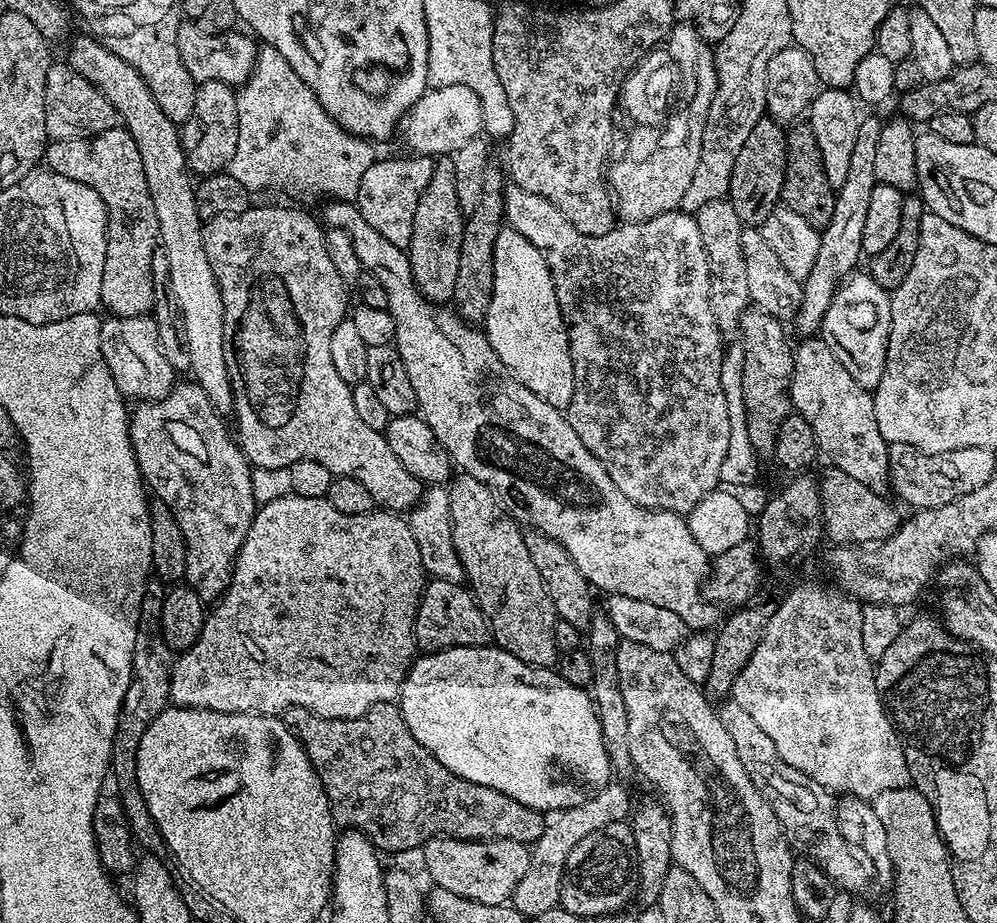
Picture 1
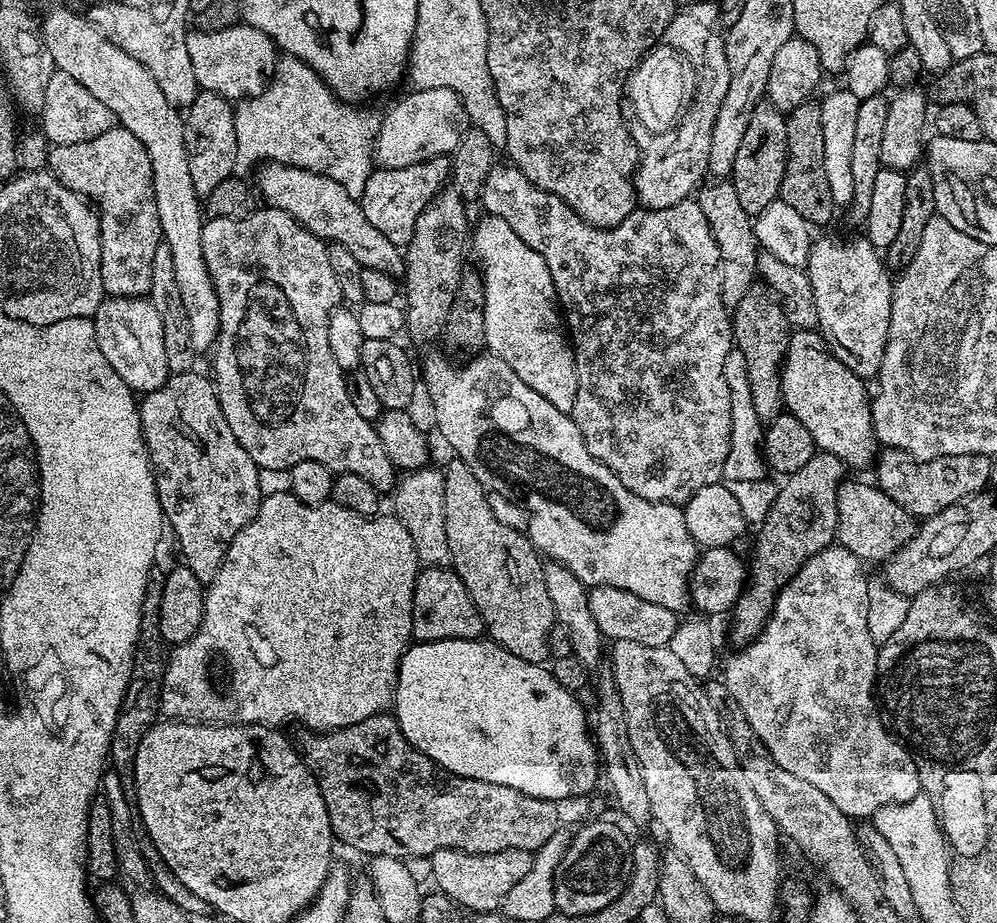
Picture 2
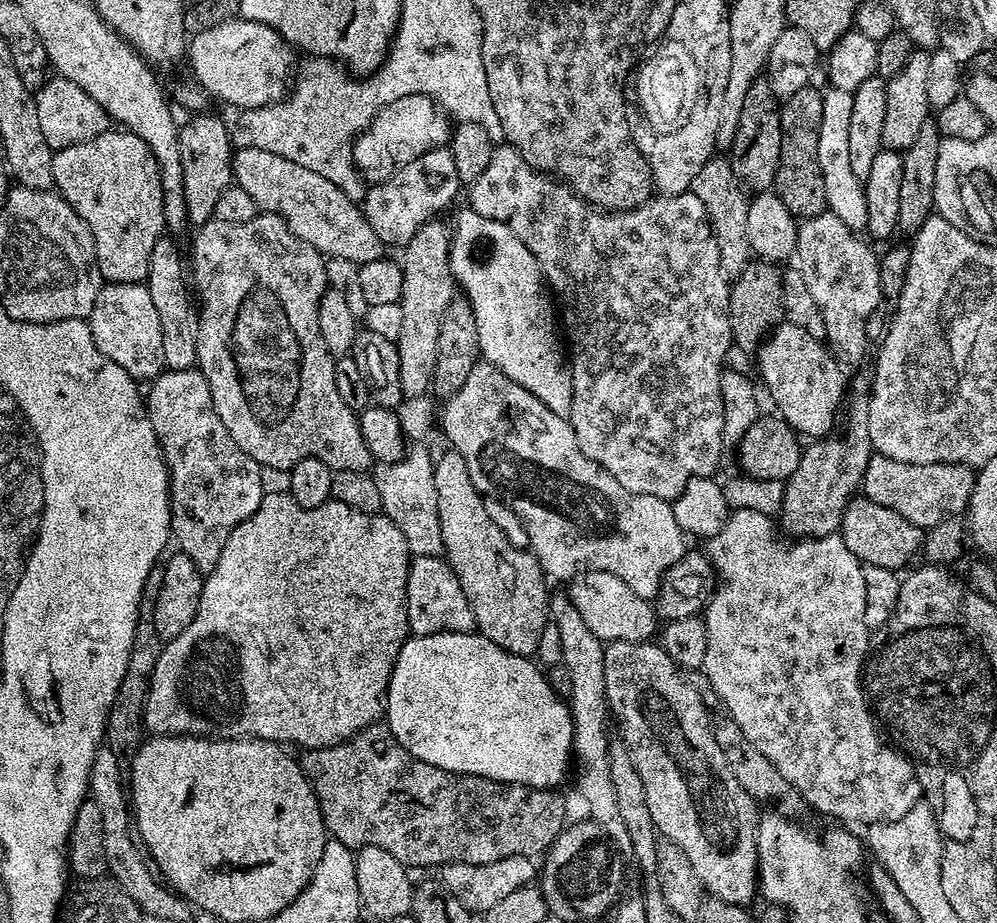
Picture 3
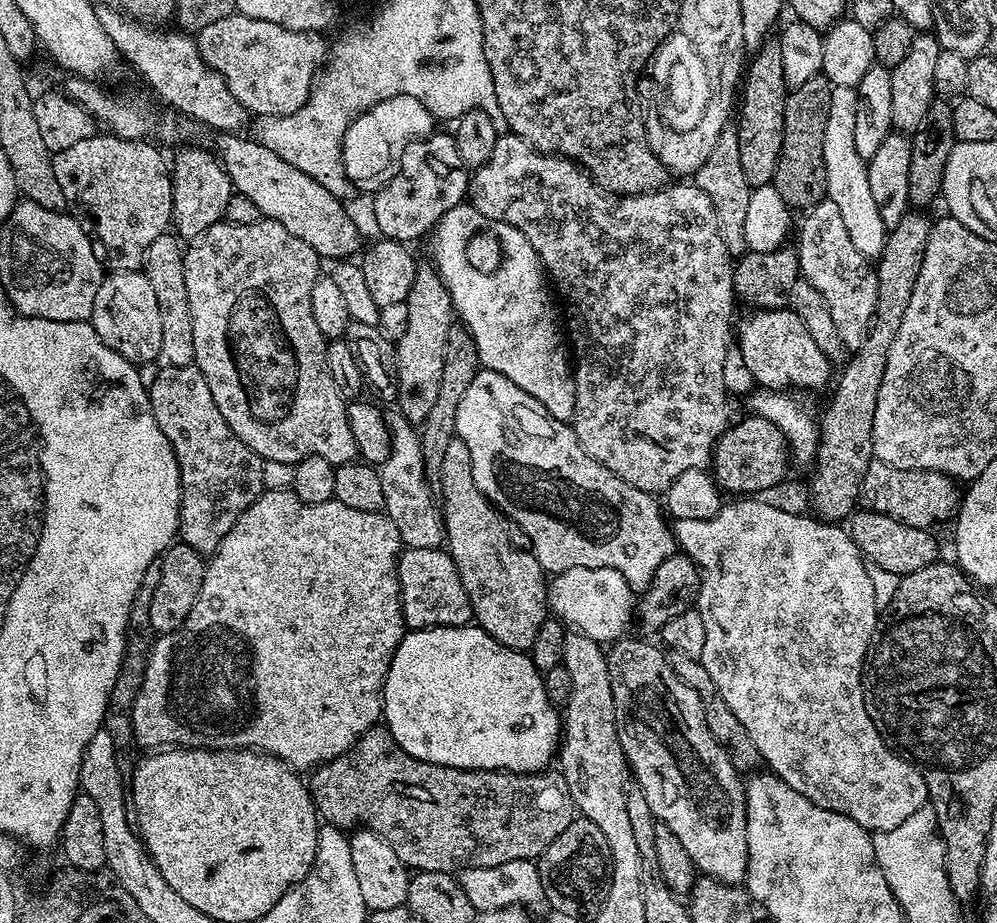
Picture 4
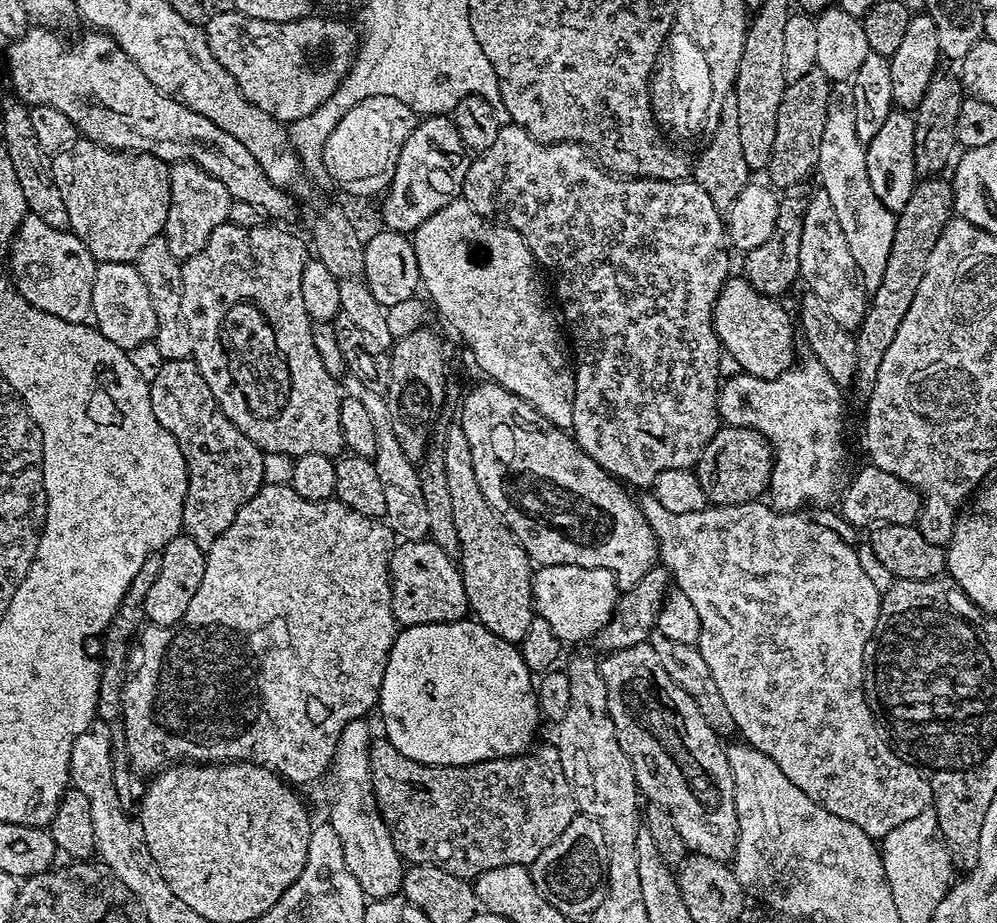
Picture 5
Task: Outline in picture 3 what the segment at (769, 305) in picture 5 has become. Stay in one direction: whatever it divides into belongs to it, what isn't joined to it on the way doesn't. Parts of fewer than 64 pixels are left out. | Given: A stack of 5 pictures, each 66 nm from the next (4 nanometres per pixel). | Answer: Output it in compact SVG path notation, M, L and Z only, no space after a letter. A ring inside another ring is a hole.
M785 322L773 328L764 343L759 345L759 356L760 376L776 403L775 411L801 437L823 438L829 435L835 424L837 427L846 400L846 376L844 380L845 369L827 343L814 338L814 334L802 326Z

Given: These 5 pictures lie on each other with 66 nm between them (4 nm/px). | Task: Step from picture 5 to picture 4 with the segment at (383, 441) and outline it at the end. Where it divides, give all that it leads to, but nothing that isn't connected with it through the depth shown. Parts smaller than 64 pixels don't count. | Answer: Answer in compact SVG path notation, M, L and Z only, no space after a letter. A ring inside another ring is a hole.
M398 410L389 411L386 419L392 432L392 445L386 462L378 468L382 478L384 512L394 522L404 548L441 547L445 543L444 523L437 497L426 478L419 431Z

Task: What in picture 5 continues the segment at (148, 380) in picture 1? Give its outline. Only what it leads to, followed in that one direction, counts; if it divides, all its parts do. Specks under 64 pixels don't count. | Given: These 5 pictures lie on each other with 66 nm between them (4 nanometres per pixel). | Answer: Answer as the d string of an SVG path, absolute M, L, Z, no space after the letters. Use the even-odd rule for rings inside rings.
M122 262L97 263L94 274L94 298L92 299L91 319L94 326L114 346L125 350L140 348L144 343L155 341L156 315L154 302L150 302L150 294L146 290L146 282L142 282L142 274L138 274L135 263Z

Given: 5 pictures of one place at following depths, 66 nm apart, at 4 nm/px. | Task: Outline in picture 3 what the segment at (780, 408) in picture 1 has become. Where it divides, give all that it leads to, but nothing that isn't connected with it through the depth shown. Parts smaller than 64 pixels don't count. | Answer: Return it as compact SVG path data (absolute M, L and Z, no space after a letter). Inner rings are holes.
M759 258L753 259L744 267L739 277L731 281L730 322L733 341L744 352L755 353L773 328L785 323L784 273L781 265Z

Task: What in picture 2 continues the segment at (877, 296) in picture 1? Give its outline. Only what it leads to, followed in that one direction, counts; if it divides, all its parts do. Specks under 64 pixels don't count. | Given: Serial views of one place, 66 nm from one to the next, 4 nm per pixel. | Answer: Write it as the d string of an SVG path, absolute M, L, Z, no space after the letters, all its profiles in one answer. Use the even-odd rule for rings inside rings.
M817 235L806 271L816 299L818 331L828 343L828 351L861 380L868 382L871 376L879 377L890 330L894 287L881 253L867 238L839 240L836 236Z

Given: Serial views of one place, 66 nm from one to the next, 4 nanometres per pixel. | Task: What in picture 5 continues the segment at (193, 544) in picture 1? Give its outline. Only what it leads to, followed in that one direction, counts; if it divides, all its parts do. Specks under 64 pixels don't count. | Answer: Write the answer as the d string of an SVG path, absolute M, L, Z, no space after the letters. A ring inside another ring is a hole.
M165 360L159 366L161 368L150 376L150 406L154 418L174 434L186 462L188 489L182 510L182 532L207 550L218 534L234 522L238 510L264 487L264 453L222 414L195 360Z

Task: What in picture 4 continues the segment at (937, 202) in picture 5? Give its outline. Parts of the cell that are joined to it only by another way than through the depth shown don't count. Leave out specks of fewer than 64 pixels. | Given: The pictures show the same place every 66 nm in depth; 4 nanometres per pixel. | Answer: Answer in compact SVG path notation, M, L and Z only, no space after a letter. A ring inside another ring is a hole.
M920 210L905 212L898 226L885 235L884 245L874 264L878 294L868 333L862 338L862 346L847 357L848 365L841 372L839 369L836 389L835 384L831 389L832 401L824 412L824 420L822 416L818 424L820 444L811 469L811 511L825 522L847 521L857 511L862 478L866 478L866 470L874 459L874 406L878 406L878 390L882 386L882 374L886 374L886 358L890 346L894 346L894 334L898 334L898 326L902 326L910 294L914 294L914 282L918 282L918 270L922 270L922 258L933 226L933 221L927 220L923 214Z

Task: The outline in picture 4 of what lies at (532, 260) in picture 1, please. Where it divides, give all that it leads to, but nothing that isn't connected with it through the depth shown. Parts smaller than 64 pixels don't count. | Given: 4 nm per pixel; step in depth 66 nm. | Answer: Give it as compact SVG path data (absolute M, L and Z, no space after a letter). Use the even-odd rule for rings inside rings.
M468 202L454 206L454 210L436 223L431 240L432 256L436 259L434 267L450 294L459 323L468 329L473 338L481 365L510 378L514 386L522 386L522 390L526 390L530 398L542 402L544 409L554 418L571 421L576 397L574 360L570 355L557 301L550 291L549 277L534 246L530 246L530 242L526 242L524 235L514 230L514 226L504 220L491 220L478 214L478 210Z

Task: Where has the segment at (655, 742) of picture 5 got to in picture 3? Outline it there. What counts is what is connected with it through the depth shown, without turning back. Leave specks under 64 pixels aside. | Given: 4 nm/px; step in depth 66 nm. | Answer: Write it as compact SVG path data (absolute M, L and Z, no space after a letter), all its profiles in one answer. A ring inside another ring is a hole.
M613 640L604 649L605 652L605 684L606 698L608 706L613 717L621 716L624 719L624 733L622 739L624 744L632 752L634 758L634 766L638 766L638 774L644 780L646 786L646 806L650 806L650 818L654 818L654 826L657 833L663 839L673 840L678 846L682 846L682 851L686 854L686 858L690 858L690 862L694 865L694 870L698 874L698 878L704 884L705 893L709 897L730 902L731 904L751 905L752 899L758 896L758 873L760 871L760 859L758 858L758 846L756 845L756 831L760 825L760 816L756 808L757 801L752 799L752 795L746 790L742 790L742 786L738 782L738 778L734 778L734 770L729 766L726 754L722 750L722 746L718 746L716 741L716 732L714 724L708 721L708 708L704 705L702 697L696 693L696 688L692 684L687 684L680 675L681 669L666 654L666 650L661 648L656 642L622 642L621 640Z

